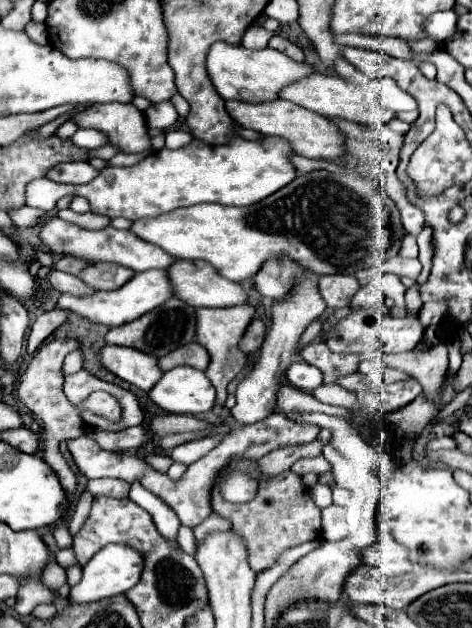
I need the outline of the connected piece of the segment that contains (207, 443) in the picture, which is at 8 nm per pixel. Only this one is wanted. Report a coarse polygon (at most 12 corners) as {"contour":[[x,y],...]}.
{"contour":[[221,435],[183,443],[171,451],[175,463],[199,461]]}

